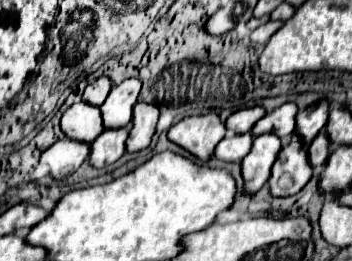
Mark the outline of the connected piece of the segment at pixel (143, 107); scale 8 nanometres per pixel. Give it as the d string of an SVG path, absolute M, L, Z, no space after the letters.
M138 102L134 106L132 128L130 128L130 136L126 140L128 152L140 152L150 146L150 140L156 130L156 120L158 120L158 106L156 104Z

